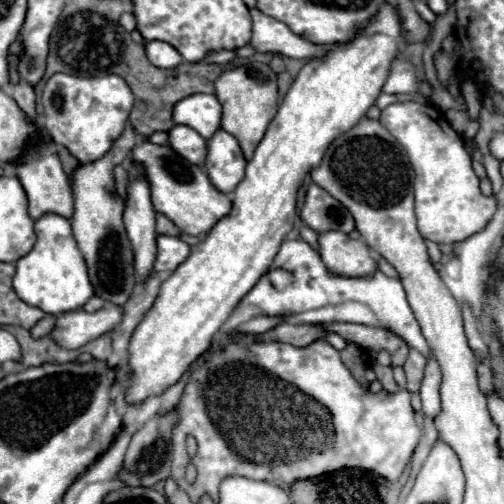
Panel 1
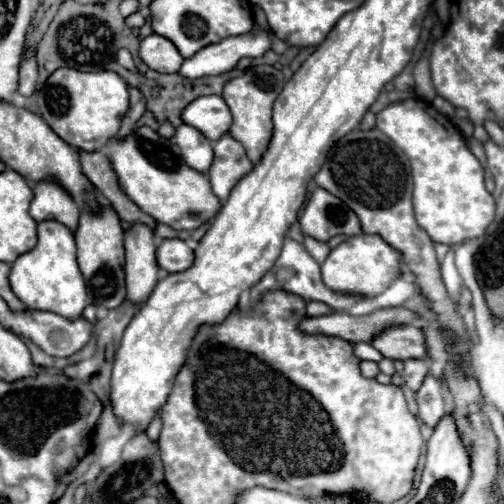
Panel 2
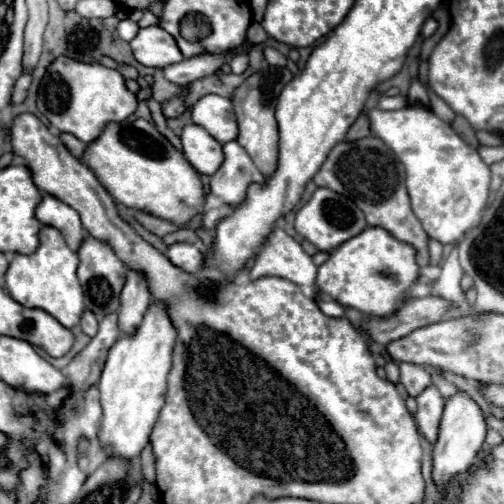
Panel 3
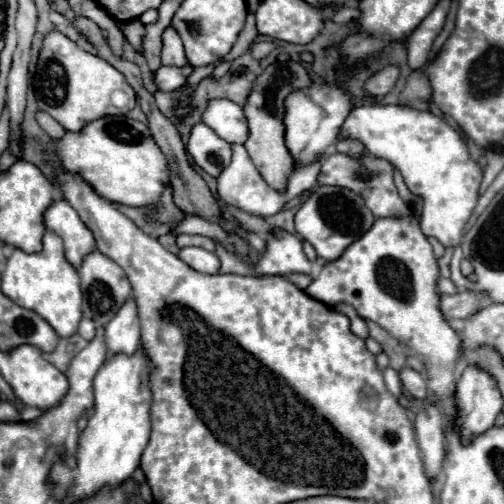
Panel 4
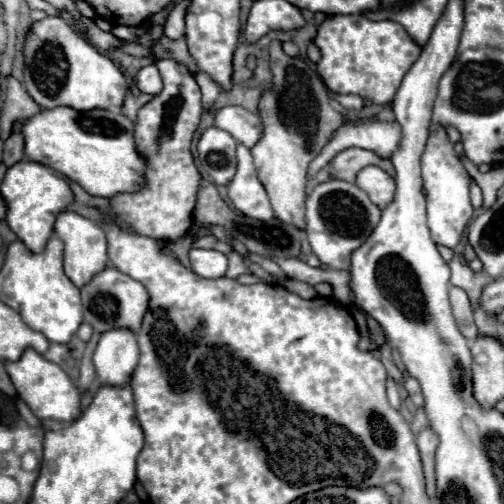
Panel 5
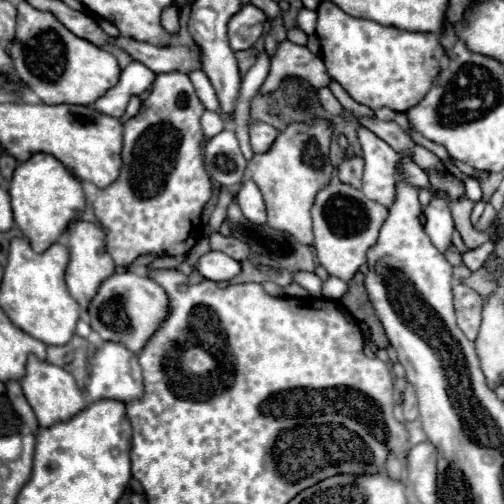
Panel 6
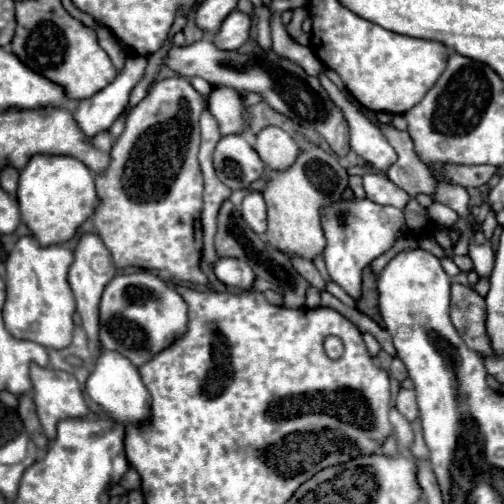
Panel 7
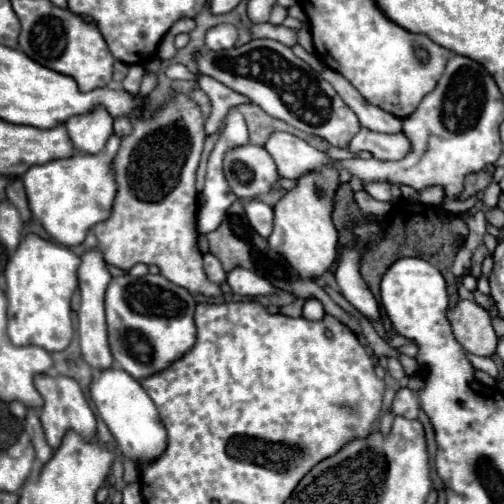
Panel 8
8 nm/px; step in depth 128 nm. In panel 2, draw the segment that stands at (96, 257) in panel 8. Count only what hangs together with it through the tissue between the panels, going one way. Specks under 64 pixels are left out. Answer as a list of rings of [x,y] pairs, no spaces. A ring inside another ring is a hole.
[[[44,180],[34,186],[34,200],[30,204],[30,216],[36,222],[58,220],[60,224],[70,228],[70,232],[76,232],[80,208],[68,196],[68,192],[62,190],[56,182]]]

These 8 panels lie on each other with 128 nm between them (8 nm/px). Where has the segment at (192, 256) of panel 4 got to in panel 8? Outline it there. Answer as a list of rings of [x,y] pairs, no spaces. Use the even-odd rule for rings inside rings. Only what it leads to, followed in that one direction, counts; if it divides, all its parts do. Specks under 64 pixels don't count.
[[[234,268],[232,272],[228,272],[226,282],[238,296],[254,298],[254,296],[270,296],[278,292],[276,286],[272,286],[268,280],[264,280],[262,276],[256,276],[252,270],[246,270],[246,268]]]

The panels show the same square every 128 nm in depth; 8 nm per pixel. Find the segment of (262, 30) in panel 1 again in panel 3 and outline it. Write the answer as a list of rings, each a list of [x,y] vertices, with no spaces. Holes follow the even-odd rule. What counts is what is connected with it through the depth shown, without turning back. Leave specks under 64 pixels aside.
[[[200,54],[188,60],[182,60],[178,64],[170,64],[162,68],[164,78],[176,86],[188,86],[194,80],[200,80],[204,76],[212,76],[224,62],[230,62],[230,56],[226,54]]]

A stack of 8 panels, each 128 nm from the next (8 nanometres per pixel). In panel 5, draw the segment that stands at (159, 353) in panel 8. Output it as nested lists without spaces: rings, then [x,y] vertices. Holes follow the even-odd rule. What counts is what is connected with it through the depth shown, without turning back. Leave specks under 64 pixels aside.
[[[108,266],[100,274],[94,276],[90,284],[82,288],[82,306],[84,306],[84,322],[88,322],[96,332],[108,332],[114,328],[124,328],[130,332],[138,332],[148,310],[150,294],[138,280],[130,278],[128,274]]]

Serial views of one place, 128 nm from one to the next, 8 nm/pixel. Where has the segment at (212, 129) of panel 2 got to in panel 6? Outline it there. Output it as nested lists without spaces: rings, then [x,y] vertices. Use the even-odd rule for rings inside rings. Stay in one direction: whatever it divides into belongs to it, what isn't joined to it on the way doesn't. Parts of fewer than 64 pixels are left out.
[[[202,70],[190,72],[188,76],[190,76],[190,78],[194,78],[194,80],[192,80],[192,84],[194,84],[196,94],[198,94],[200,102],[204,104],[204,108],[208,108],[208,110],[214,110],[214,112],[222,114],[222,112],[220,112],[220,104],[218,104],[218,100],[216,100],[216,92],[214,92],[214,88],[212,88],[212,84],[210,84],[208,76],[206,76]],[[250,122],[250,144],[254,154],[268,152],[270,146],[274,144],[278,136],[278,130],[270,124],[260,124],[260,122]]]

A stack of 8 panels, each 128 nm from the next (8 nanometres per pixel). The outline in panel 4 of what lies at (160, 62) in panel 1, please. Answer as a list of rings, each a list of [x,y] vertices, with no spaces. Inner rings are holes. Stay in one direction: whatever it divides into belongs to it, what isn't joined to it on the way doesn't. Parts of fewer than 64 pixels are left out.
[[[140,20],[126,22],[124,28],[122,28],[122,32],[124,32],[124,38],[126,38],[126,40],[136,48],[136,50],[140,50],[142,36],[144,36],[144,24],[142,24]],[[168,26],[164,30],[162,42],[164,42],[164,48],[162,48],[162,64],[164,66],[186,66],[188,64],[188,60],[184,56],[182,40],[174,28]]]

